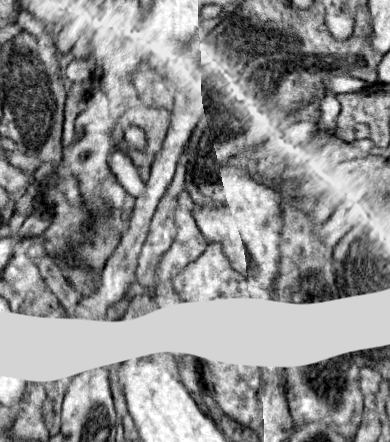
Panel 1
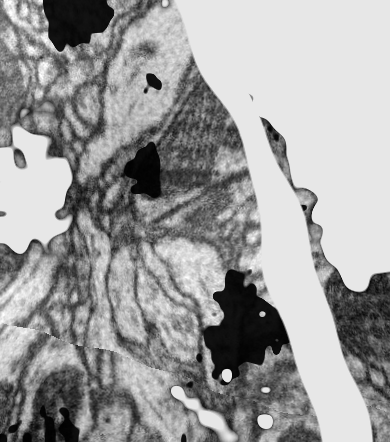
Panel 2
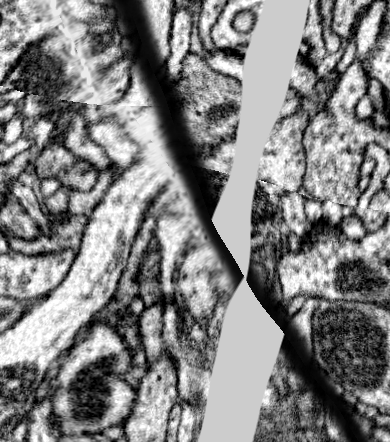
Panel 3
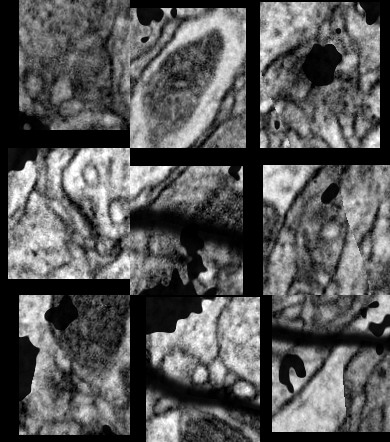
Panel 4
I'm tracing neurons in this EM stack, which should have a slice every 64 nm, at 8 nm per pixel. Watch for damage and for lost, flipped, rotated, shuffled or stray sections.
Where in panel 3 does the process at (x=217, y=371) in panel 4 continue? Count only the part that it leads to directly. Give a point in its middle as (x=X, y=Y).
(x=331, y=214)

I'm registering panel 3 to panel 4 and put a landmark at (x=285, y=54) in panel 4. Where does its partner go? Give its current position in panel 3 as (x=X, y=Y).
(x=24, y=64)

